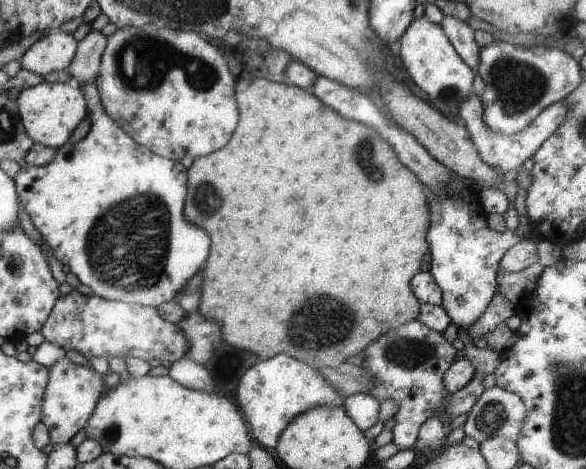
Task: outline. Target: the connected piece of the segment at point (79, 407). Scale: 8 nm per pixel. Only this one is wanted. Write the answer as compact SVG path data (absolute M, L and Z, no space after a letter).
M59 358L52 365L46 367L48 377L40 408L40 421L46 426L49 443L63 444L86 425L94 406L97 406L101 394L104 392L103 378L105 374L98 374L88 366L74 364L68 358Z

